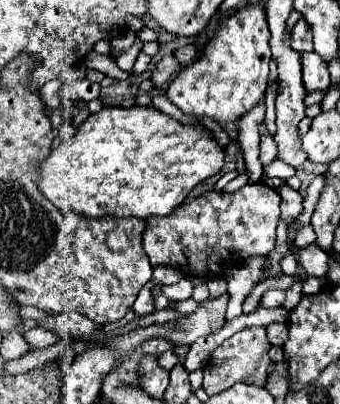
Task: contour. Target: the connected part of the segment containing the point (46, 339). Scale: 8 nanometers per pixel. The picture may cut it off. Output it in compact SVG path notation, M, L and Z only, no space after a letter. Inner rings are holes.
M38 326L38 340L36 340L36 342L28 342L28 346L30 346L30 350L48 348L48 346L52 346L56 340L58 340L58 336L56 336L54 332L50 332L50 330Z

